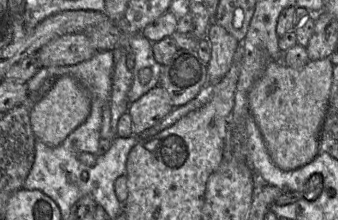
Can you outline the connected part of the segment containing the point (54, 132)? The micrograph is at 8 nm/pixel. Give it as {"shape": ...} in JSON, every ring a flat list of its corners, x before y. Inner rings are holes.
{"shape":[[73,77,57,78,50,90,40,98,30,112,30,123,36,140,50,147,59,146,91,111,91,99,84,87]]}

